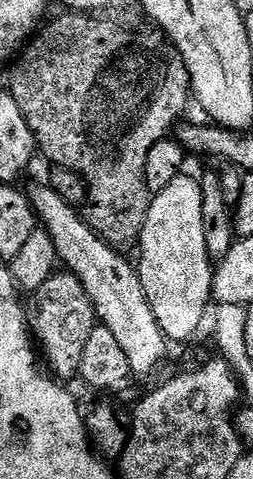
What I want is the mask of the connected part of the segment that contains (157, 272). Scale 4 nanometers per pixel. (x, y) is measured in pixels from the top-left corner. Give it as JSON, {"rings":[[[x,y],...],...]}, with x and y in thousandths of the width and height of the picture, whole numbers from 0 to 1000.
{"rings":[[[711,367],[668,384],[632,405],[597,415],[589,451],[573,459],[573,476],[549,493],[542,516],[542,562],[549,582],[573,601],[573,618],[605,643],[605,660],[644,687],[644,699],[680,716],[739,714],[787,689],[802,662],[818,656],[818,637],[838,637],[834,582],[842,578],[842,541],[818,532],[810,518],[810,468],[794,468],[794,426],[802,424],[802,390],[791,374]]]}

